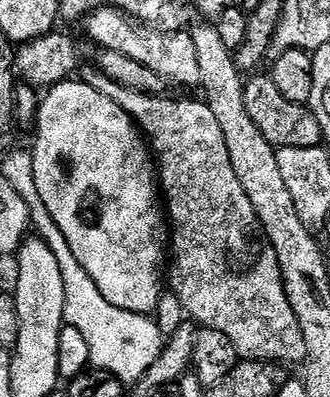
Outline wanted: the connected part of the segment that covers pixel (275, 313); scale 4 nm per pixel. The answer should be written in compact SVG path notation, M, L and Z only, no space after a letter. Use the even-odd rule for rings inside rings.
M93 67L83 73L83 79L95 87L95 91L119 103L119 107L127 111L147 138L159 174L159 189L163 194L167 221L171 226L171 264L167 269L167 281L173 284L170 285L171 292L179 295L179 303L183 303L186 314L198 326L223 331L244 360L280 363L285 367L296 361L297 364L304 362L307 343L303 343L299 319L295 319L295 311L291 311L291 303L285 294L275 247L271 247L263 231L263 223L259 223L255 207L251 207L251 199L247 199L247 191L243 191L243 183L239 183L235 167L231 167L231 155L219 128L219 119L211 115L211 107L201 99L176 101L166 95L131 91Z

